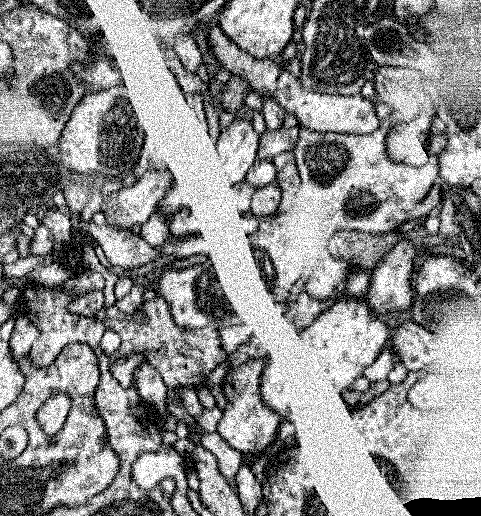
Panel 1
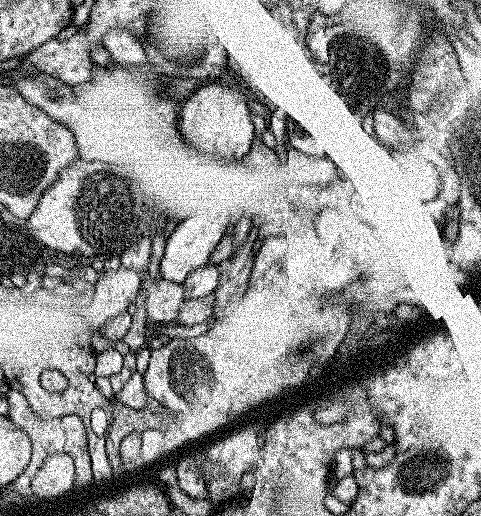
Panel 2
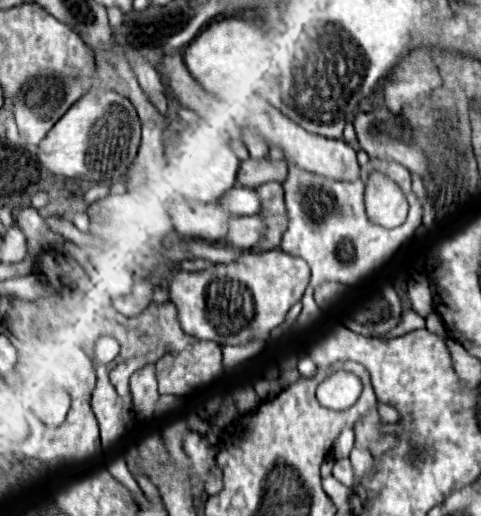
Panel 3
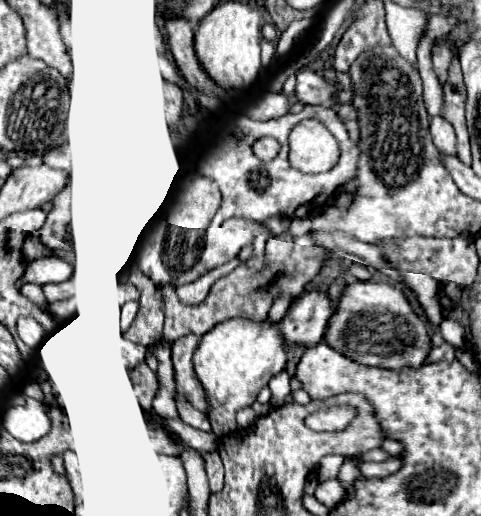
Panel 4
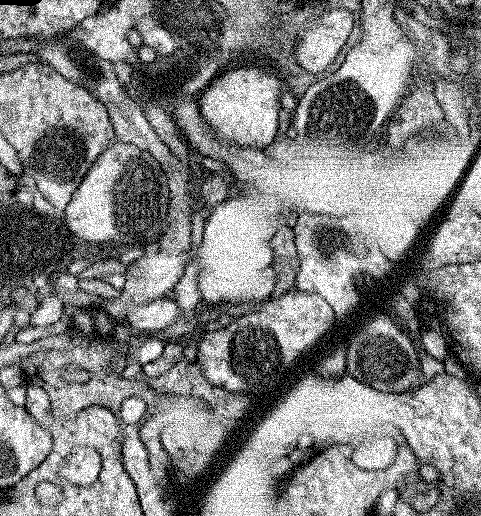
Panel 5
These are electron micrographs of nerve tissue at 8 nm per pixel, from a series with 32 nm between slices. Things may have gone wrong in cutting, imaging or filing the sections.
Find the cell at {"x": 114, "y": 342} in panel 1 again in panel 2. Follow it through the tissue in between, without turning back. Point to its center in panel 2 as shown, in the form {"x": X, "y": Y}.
{"x": 99, "y": 421}

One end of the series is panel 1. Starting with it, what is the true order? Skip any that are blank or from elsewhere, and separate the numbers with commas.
1, 3, 5, 4, 2

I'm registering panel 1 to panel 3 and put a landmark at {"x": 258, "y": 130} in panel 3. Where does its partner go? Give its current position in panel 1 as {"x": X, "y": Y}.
{"x": 278, "y": 105}

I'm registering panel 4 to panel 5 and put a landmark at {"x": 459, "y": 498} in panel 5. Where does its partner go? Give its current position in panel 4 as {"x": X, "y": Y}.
{"x": 424, "y": 474}

